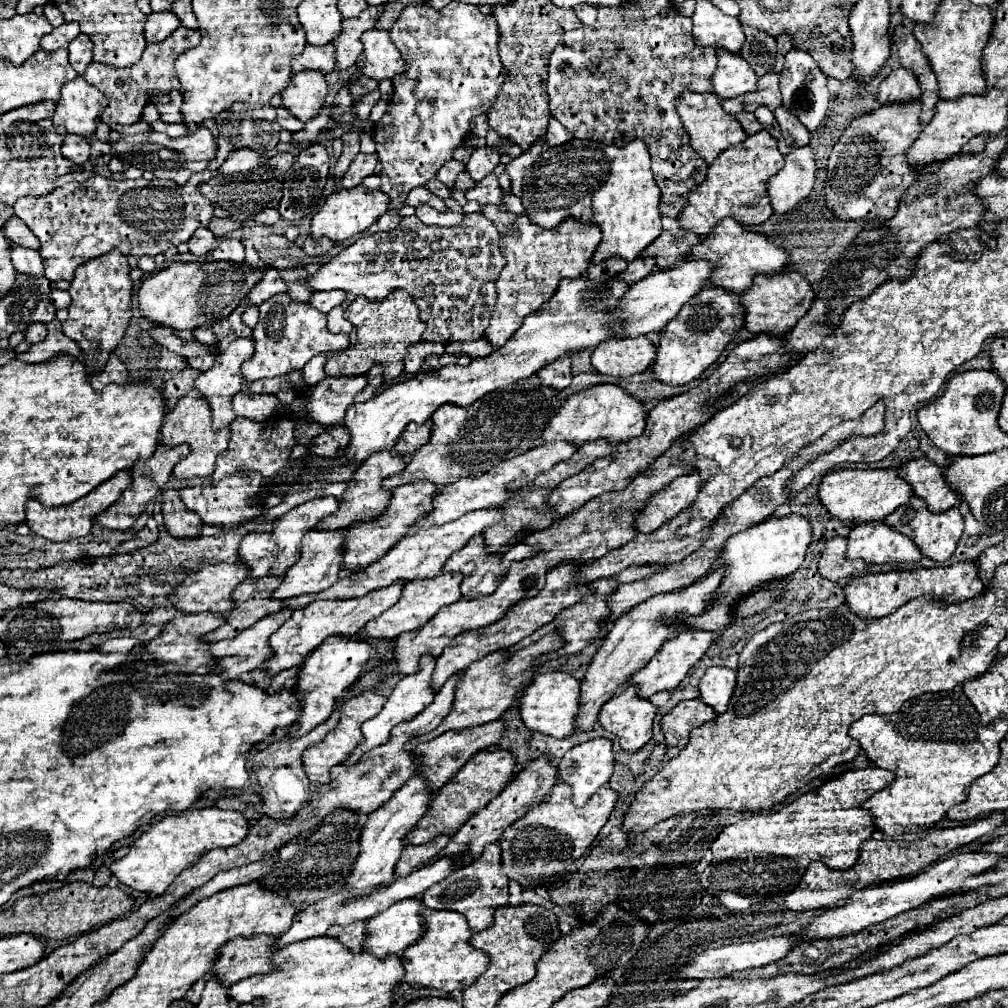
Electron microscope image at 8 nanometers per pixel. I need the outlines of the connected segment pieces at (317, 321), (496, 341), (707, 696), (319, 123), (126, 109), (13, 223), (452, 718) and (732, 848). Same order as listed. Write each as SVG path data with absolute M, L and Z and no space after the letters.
M286 293L274 295L260 307L260 321L254 329L256 355L248 363L242 363L242 377L246 381L258 381L266 377L278 377L302 369L314 355L328 351L344 351L350 347L350 337L332 335L326 327L326 315L316 311L310 303L292 301Z
M484 205L482 213L498 227L502 255L508 261L496 281L496 309L484 333L488 343L494 349L500 349L514 335L514 331L520 329L524 317L538 311L556 293L560 279L576 279L586 273L602 235L600 227L590 223L584 225L576 219L566 219L560 227L544 231L542 227L528 223L526 215L512 215L492 205Z
M710 667L700 679L700 699L708 703L716 713L724 713L734 693L736 671L726 667Z
M332 107L324 109L316 119L308 121L308 123L304 125L302 131L298 131L298 133L292 135L292 143L302 143L302 145L310 145L310 143L314 143L320 135L326 133L326 125L332 123L330 113L332 113Z
M180 25L168 39L164 39L160 43L146 43L142 59L132 67L116 69L110 65L102 65L102 63L88 65L84 79L88 83L92 83L94 87L98 87L108 97L108 107L102 115L102 121L108 125L130 125L130 123L140 121L142 109L148 103L152 91L168 93L172 89L178 89L180 83L176 79L174 61L188 47L196 47L196 43L200 43L200 33Z
M12 215L6 225L4 225L4 235L22 247L30 247L30 249L40 249L40 241L32 235L32 231L26 227L26 223L22 219L18 219L16 215Z
M552 633L552 635L546 635L542 637L540 641L536 641L534 645L530 647L524 647L516 653L512 653L510 659L506 659L506 651L498 651L498 653L492 653L492 655L486 655L474 663L470 663L464 671L458 673L458 683L456 683L456 695L454 695L454 705L452 705L452 711L448 713L448 717L434 729L434 731L428 731L420 737L414 737L410 739L404 749L410 751L414 749L418 743L424 743L424 741L430 741L438 735L442 735L442 731L450 731L450 729L468 729L468 727L474 727L474 725L484 725L488 721L496 721L506 707L510 707L524 685L528 685L532 681L532 661L542 655L542 653L548 653L548 651L554 651L556 647L560 647L562 639Z
M878 767L846 771L838 777L822 783L818 789L812 789L812 791L800 795L798 801L790 803L790 807L786 805L780 811L768 813L768 815L752 815L748 819L742 819L738 823L724 827L724 831L716 837L716 841L710 847L712 863L708 867L708 875L700 873L700 883L702 883L704 891L718 897L726 909L746 911L758 899L762 899L762 903L766 903L766 899L776 899L776 895L784 897L788 891L792 891L796 887L796 879L800 879L804 875L810 861L822 861L830 869L850 869L858 859L860 843L864 839L870 839L874 833L872 819L870 819L868 811L864 811L860 807L826 809L824 799L868 799L876 791L890 785L892 781L894 781L894 773L886 771L886 769L878 769Z

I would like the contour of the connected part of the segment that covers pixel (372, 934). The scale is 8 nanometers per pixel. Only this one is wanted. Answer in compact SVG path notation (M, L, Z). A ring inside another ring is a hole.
M404 899L404 903L396 903L388 911L366 919L366 941L362 949L384 959L416 943L424 933L420 907L422 903L418 899Z

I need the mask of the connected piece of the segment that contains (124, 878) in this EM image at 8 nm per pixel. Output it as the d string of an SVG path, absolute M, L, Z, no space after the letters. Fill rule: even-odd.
M216 807L210 809L190 809L180 815L168 815L154 823L140 839L130 847L130 853L120 861L110 865L112 875L136 891L162 895L168 885L180 875L186 867L196 863L204 853L216 847L232 847L240 843L248 833L248 821L238 811L222 811Z

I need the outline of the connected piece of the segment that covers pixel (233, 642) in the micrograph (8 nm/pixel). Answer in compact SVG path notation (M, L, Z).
M288 611L272 613L252 627L240 631L234 639L222 639L218 643L210 645L210 655L216 661L218 673L226 673L228 679L238 679L242 673L254 671L262 667L268 657L272 657L272 651L268 647L268 635L276 631L286 619L290 617Z

